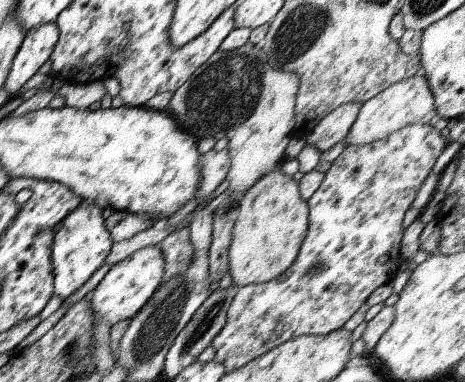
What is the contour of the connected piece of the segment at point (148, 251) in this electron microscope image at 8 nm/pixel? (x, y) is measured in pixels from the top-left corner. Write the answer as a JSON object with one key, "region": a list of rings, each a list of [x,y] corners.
{"region":[[[159,245],[141,248],[124,257],[124,260],[118,261],[110,267],[96,288],[90,292],[89,298],[94,316],[108,326],[120,320],[132,319],[159,288],[164,267],[164,257]]]}

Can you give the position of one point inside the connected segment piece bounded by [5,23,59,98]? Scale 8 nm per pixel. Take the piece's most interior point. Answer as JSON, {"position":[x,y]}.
{"position":[38,44]}

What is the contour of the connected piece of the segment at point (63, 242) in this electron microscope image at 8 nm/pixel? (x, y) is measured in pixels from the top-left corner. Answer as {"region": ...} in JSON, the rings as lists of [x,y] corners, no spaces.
{"region":[[[90,200],[82,202],[60,221],[52,244],[51,259],[54,273],[54,292],[52,298],[40,312],[46,320],[73,292],[76,292],[98,270],[106,260],[112,245],[110,233],[104,224],[102,209]]]}

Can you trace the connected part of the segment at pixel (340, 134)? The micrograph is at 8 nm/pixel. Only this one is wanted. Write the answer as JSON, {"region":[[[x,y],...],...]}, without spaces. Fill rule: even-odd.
{"region":[[[347,102],[330,111],[306,134],[307,144],[315,146],[320,152],[332,148],[347,136],[362,105],[361,102]]]}

